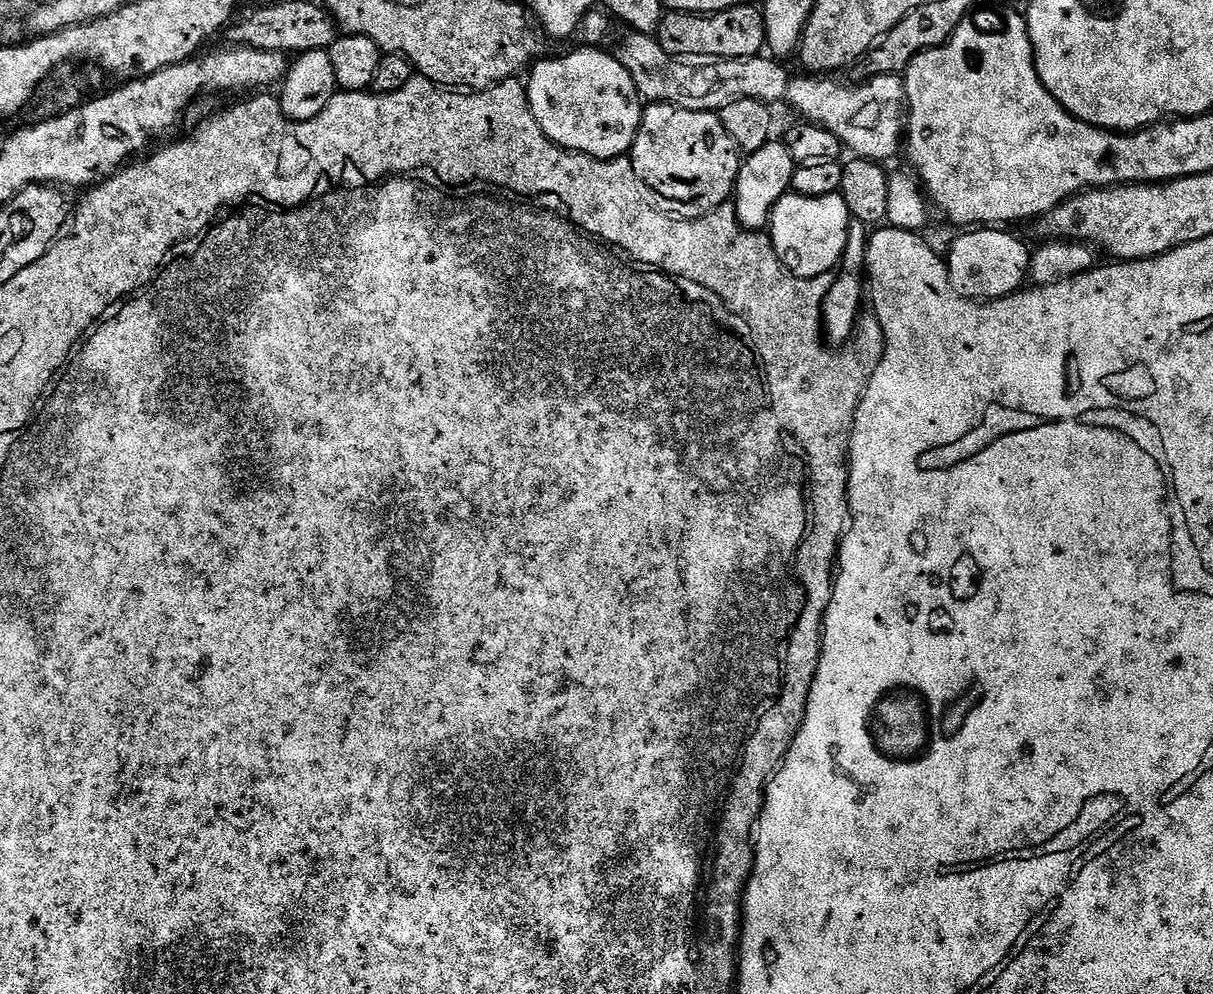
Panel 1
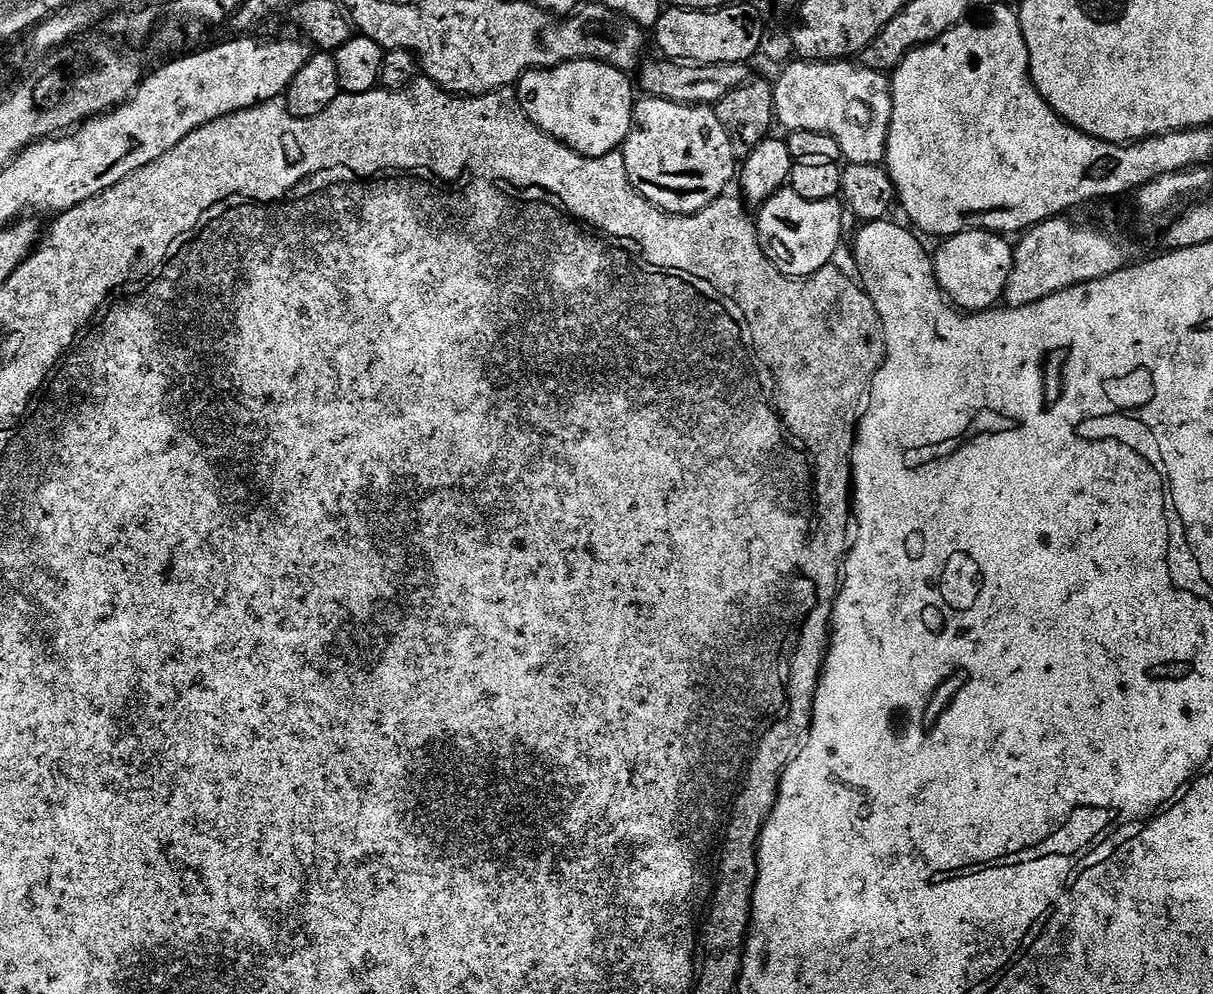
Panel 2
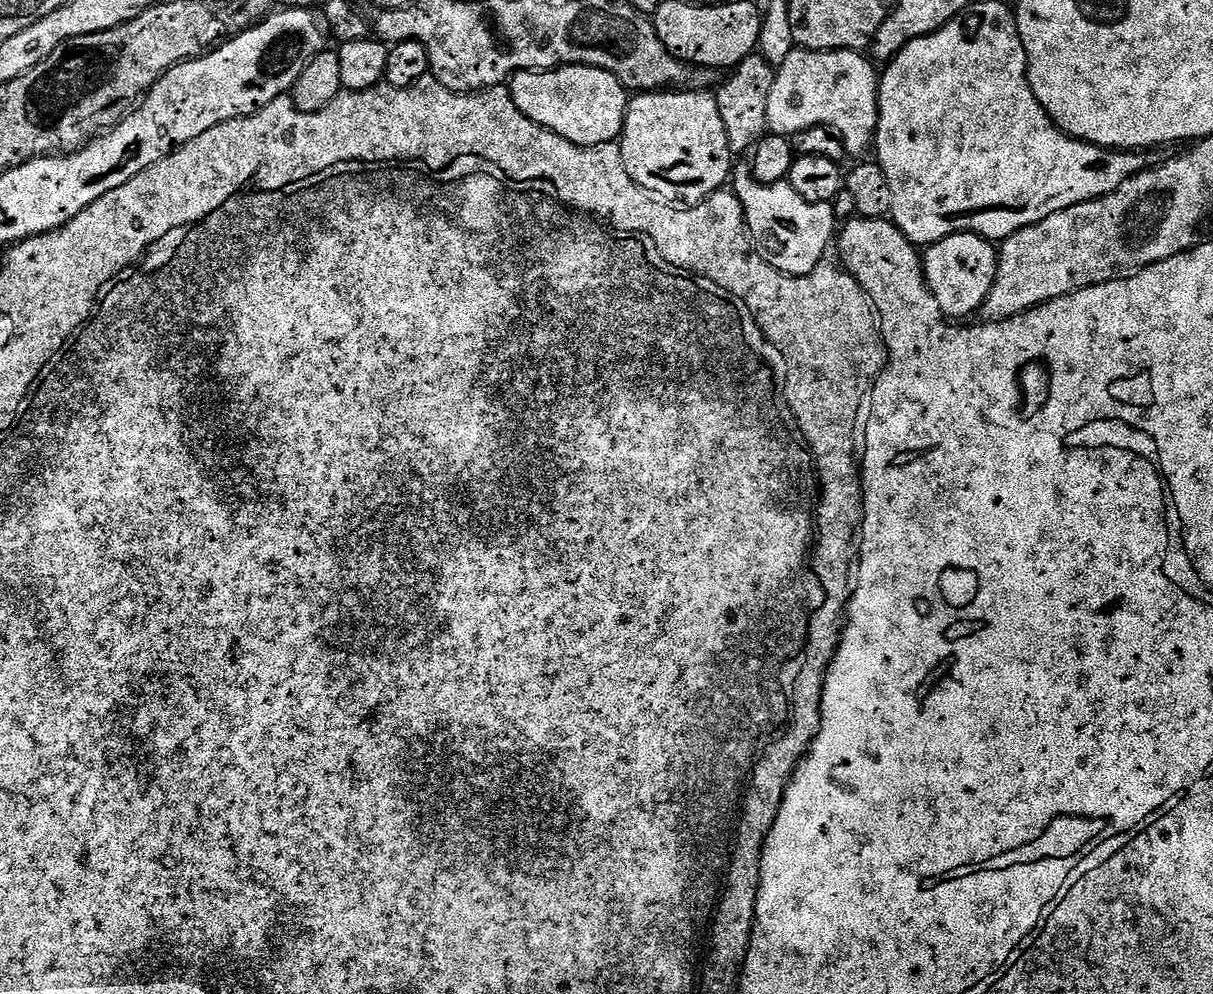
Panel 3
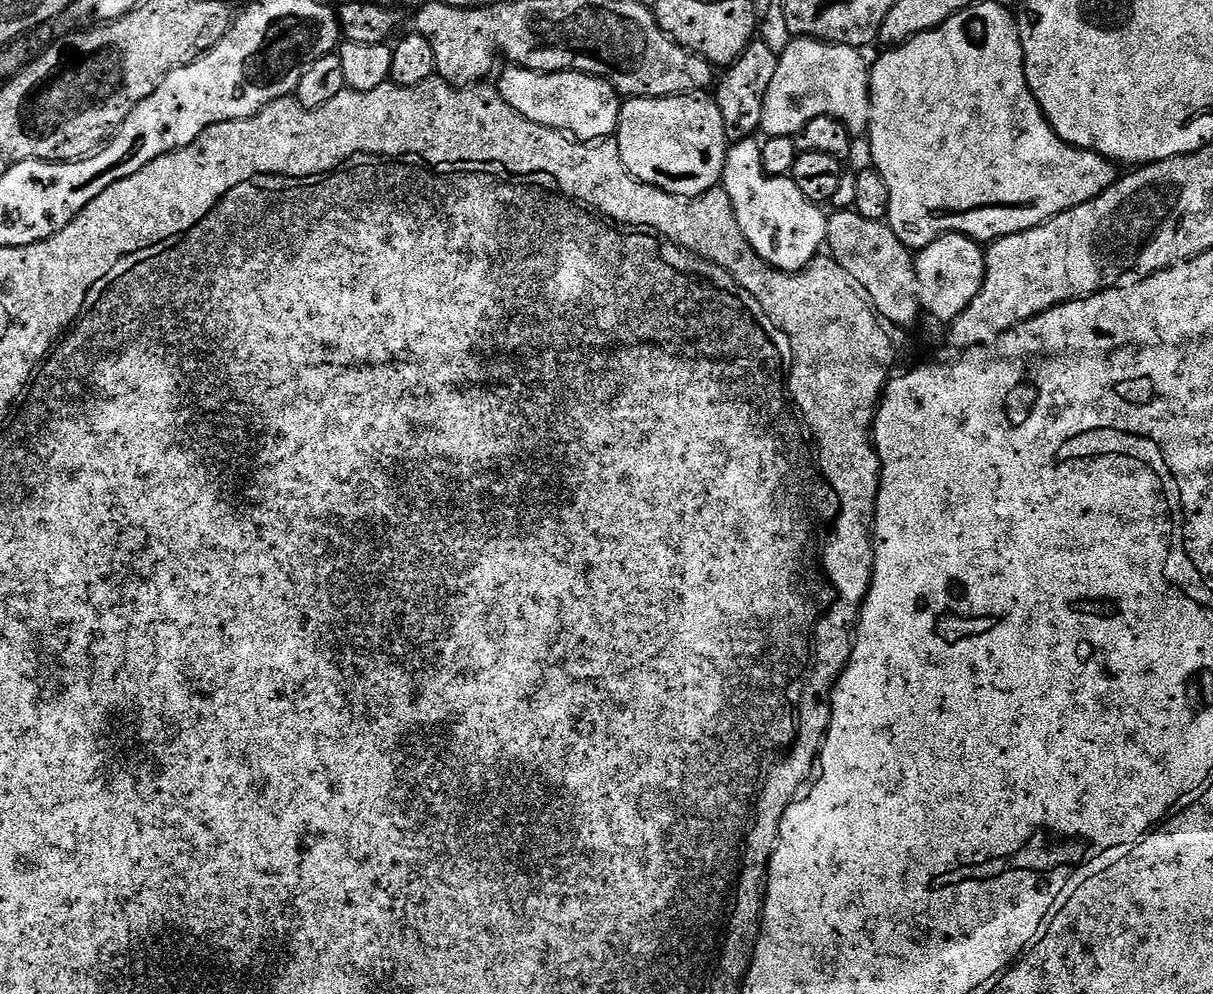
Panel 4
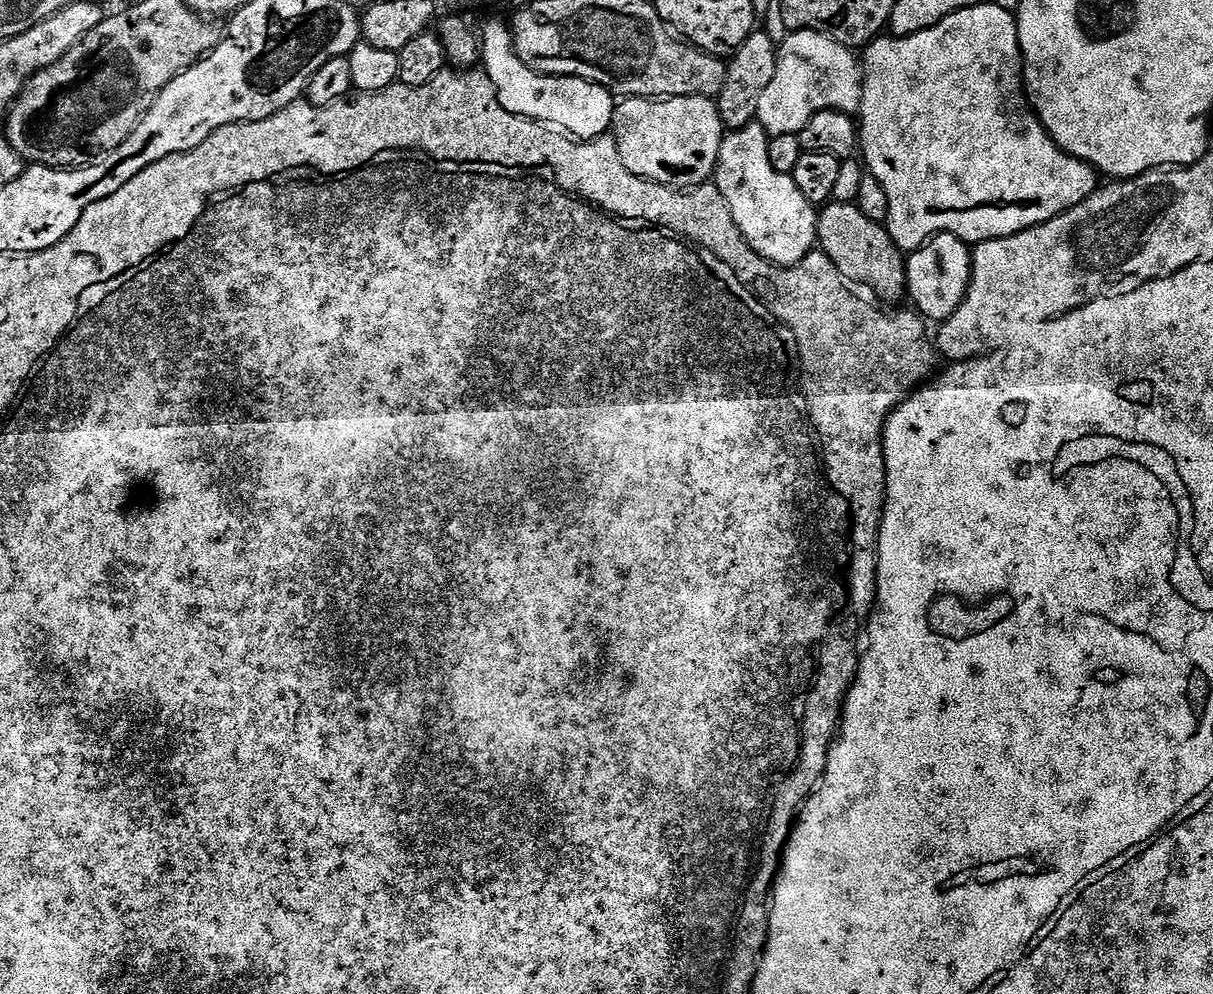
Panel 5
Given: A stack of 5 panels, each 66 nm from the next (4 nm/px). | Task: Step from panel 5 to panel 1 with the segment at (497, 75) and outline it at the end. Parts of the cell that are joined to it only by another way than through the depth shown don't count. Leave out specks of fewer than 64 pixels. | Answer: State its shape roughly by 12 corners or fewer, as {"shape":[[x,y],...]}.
{"shape":[[611,51],[540,58],[530,110],[559,148],[628,156],[645,110]]}

